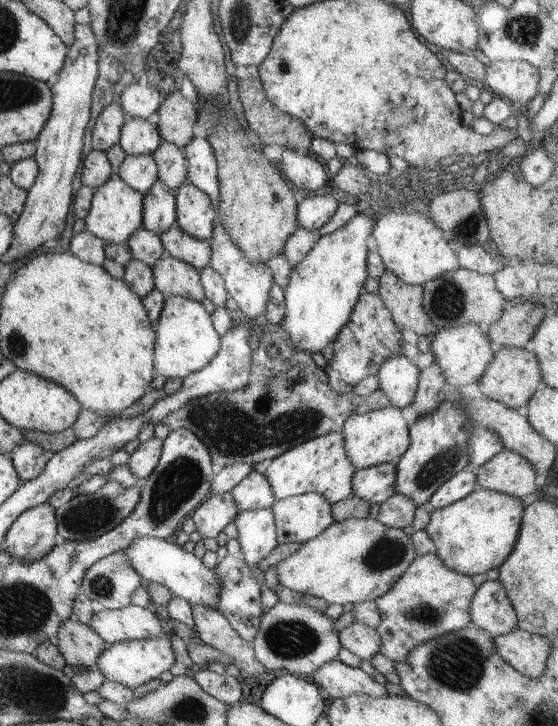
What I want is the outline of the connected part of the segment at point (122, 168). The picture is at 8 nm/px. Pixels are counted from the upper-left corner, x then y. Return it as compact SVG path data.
M152 154L144 156L126 155L116 172L130 188L144 194L159 180L157 177L158 166Z

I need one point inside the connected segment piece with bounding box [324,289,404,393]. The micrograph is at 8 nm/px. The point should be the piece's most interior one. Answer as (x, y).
(371, 337)

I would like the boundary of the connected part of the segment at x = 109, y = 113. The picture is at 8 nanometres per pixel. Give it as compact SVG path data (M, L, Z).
M112 102L100 114L92 130L92 148L106 152L112 146L119 144L120 130L122 126L130 120L131 116L127 115L119 103Z

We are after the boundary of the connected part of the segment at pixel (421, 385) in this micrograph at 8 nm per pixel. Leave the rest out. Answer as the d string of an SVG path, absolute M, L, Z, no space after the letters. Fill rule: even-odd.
M435 361L429 367L419 370L416 396L414 404L411 404L418 417L432 414L437 406L444 402L444 399L448 397L444 393L446 384L448 382L442 374L442 368Z

